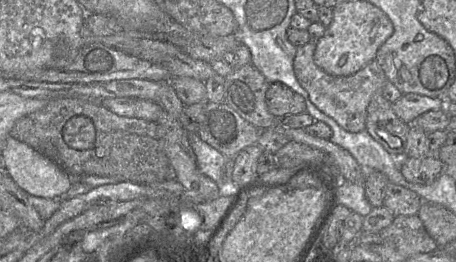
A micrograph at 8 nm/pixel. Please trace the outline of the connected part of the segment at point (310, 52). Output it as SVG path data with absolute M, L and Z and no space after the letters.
M316 41L297 47L294 57L294 73L300 85L307 91L311 102L323 113L334 119L344 130L352 133L366 129L368 105L376 92L381 92L387 81L386 75L377 60L370 61L351 76L331 76L314 62Z

